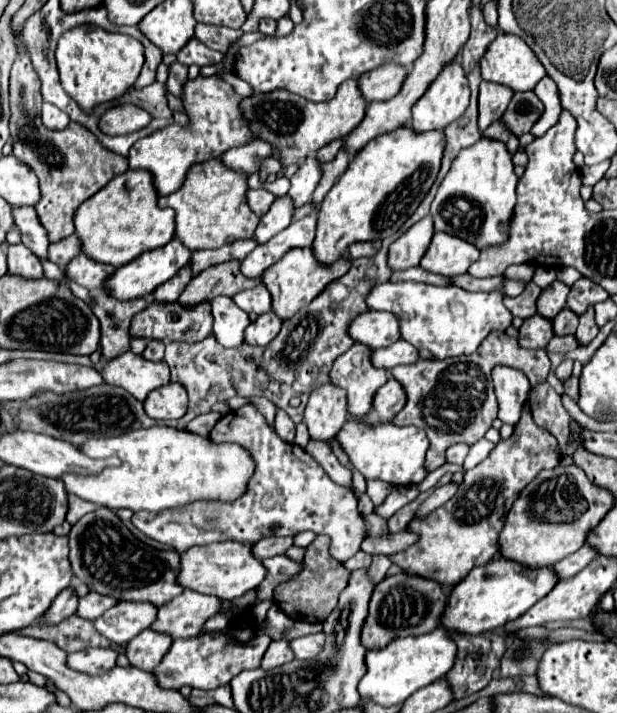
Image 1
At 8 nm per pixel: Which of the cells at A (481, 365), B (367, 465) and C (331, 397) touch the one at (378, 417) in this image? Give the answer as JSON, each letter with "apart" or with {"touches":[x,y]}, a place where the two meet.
{"A":{"touches":[405,393]},"B":{"touches":[375,424]},"C":"apart"}

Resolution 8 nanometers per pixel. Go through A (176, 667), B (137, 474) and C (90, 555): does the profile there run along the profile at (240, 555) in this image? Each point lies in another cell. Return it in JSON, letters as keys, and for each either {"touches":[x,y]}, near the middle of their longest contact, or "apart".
{"A":"apart","B":"apart","C":{"touches":[178,573]}}

